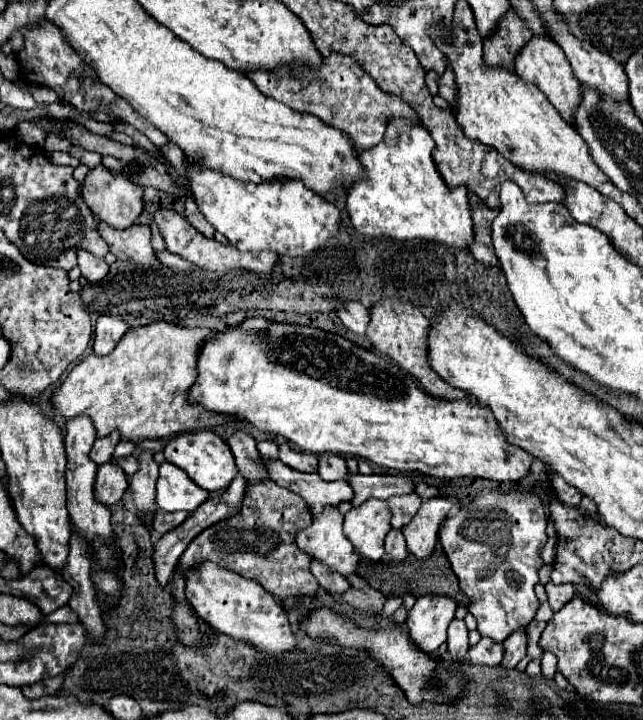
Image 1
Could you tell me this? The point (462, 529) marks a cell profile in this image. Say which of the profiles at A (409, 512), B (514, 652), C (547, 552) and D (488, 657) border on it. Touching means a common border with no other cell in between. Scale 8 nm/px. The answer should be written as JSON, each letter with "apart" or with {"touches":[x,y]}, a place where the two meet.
{"A":"apart","B":{"touches":[512,632]},"C":{"touches":[544,543]},"D":{"touches":[492,639]}}

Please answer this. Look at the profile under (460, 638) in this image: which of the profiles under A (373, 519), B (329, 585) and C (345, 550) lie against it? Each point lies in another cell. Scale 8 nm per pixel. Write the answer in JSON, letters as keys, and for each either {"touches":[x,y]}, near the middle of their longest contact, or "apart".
{"A":"apart","B":"apart","C":"apart"}

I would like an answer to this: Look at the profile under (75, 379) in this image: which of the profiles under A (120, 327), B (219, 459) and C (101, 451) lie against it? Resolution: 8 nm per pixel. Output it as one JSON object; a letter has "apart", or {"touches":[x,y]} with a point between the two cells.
{"A":{"touches":[112,349]},"B":{"touches":[187,431]},"C":{"touches":[110,433]}}

